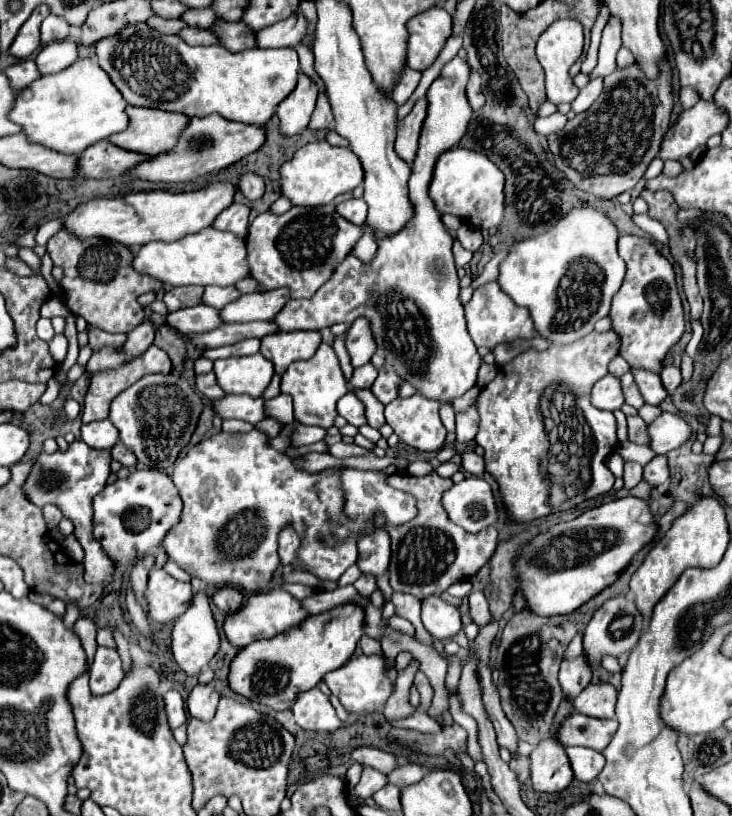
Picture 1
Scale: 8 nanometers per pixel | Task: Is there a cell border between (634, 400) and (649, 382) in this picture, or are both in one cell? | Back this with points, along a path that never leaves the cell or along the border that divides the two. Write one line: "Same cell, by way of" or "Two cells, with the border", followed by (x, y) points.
Two cells, with the border (631, 372), (633, 372), (635, 383), (637, 384), (637, 387), (639, 388), (641, 395), (643, 396), (644, 404)

